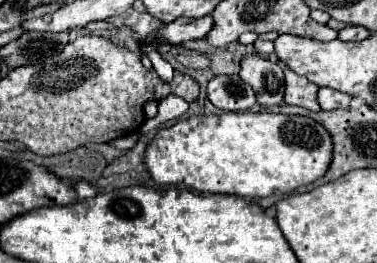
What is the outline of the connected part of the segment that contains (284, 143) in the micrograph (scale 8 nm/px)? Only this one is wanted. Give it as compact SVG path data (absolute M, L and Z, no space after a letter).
M219 113L219 115L193 115L189 119L177 121L171 127L163 127L157 131L157 135L149 141L145 155L143 155L143 163L147 167L147 171L151 173L151 179L159 185L183 185L189 189L195 189L199 193L225 193L225 195L239 195L239 197L269 197L269 195L287 195L293 193L297 187L313 183L315 179L323 177L329 163L331 163L331 151L333 151L333 143L331 137L327 135L327 131L315 123L309 117L299 117L299 115L275 115L275 113Z

